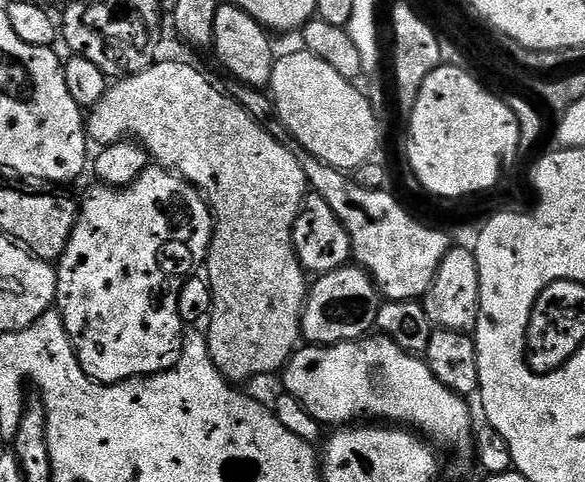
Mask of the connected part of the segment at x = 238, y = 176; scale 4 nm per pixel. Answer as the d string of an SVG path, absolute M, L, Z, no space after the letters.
M154 61L153 65L146 68L146 70L141 70L138 74L130 74L120 80L114 81L110 85L109 91L103 96L103 100L99 100L99 104L95 104L88 111L87 138L90 143L96 144L98 142L101 148L113 148L121 142L119 140L124 134L134 134L142 142L140 145L144 147L148 153L148 157L154 163L160 164L170 171L172 171L171 169L178 170L193 185L190 187L196 188L203 195L204 201L213 215L213 232L209 240L209 252L207 255L207 267L209 266L207 281L213 293L213 308L209 311L207 319L207 325L209 325L209 330L207 329L209 351L211 352L211 360L213 361L214 368L230 383L242 384L241 382L247 381L248 378L257 378L260 374L271 373L272 370L280 371L299 346L299 339L301 338L301 312L305 308L305 299L307 297L307 281L305 282L307 272L299 264L297 253L293 247L293 225L307 193L305 173L303 172L303 168L299 168L297 154L294 151L289 151L283 143L276 142L265 131L266 127L262 123L251 120L251 116L247 116L245 109L226 91L224 94L223 91L216 90L209 83L207 75L200 74L195 67L188 66L185 62L161 61Z

